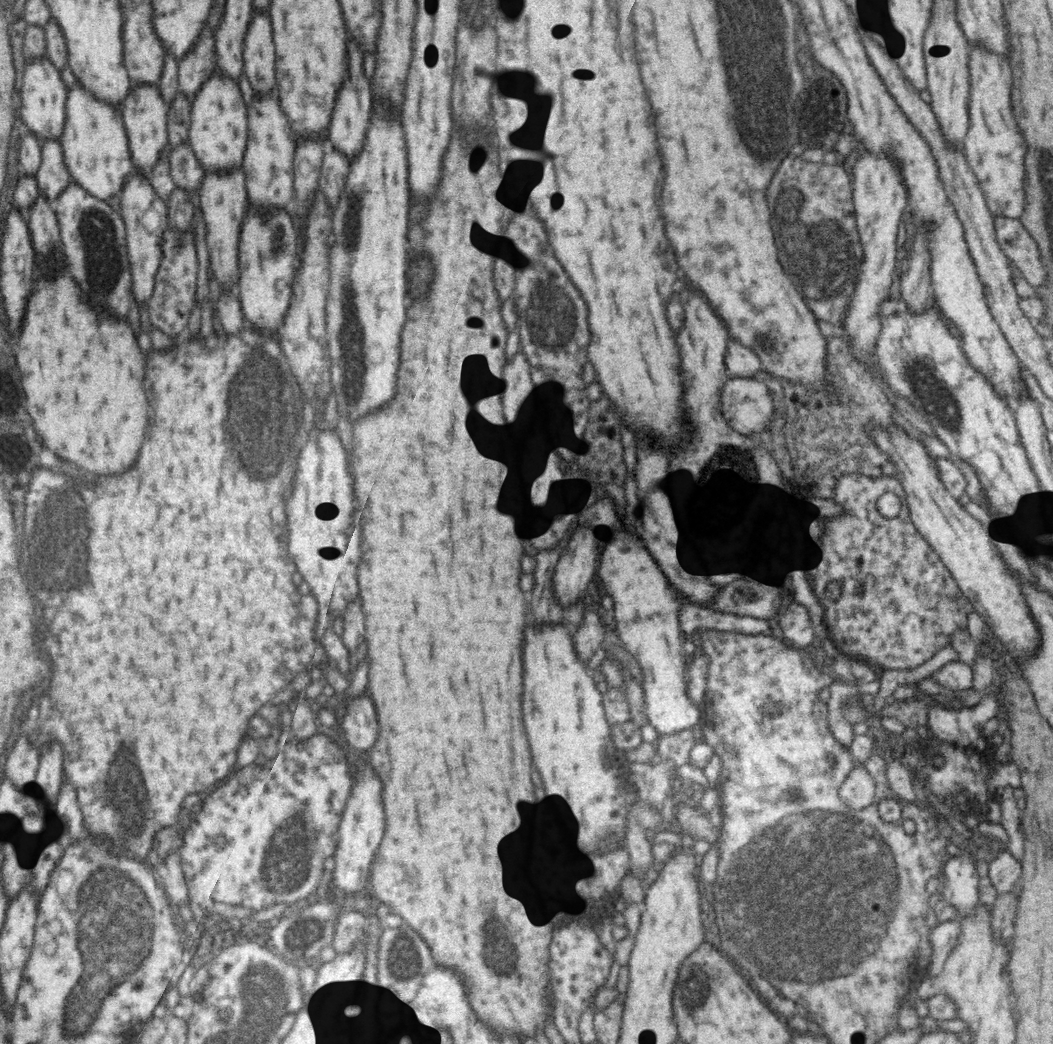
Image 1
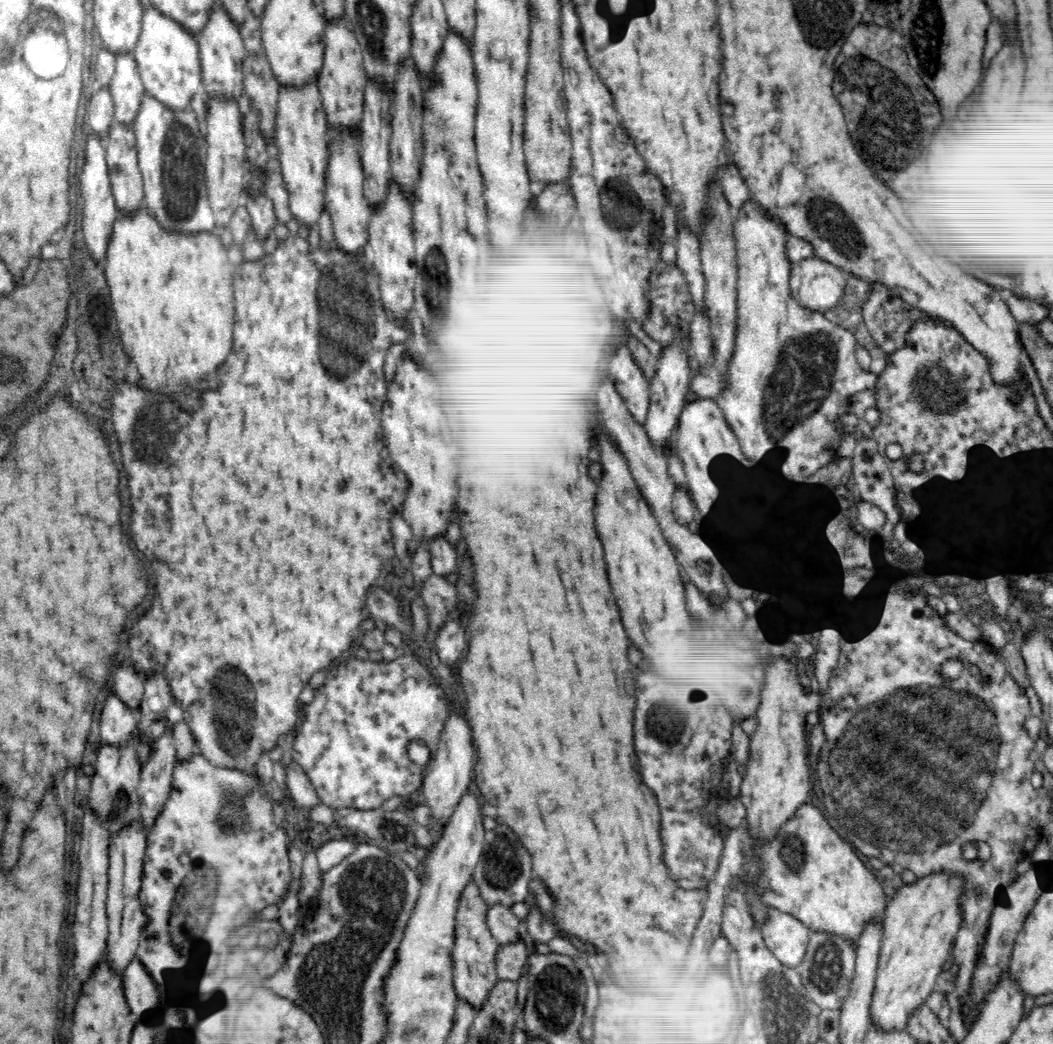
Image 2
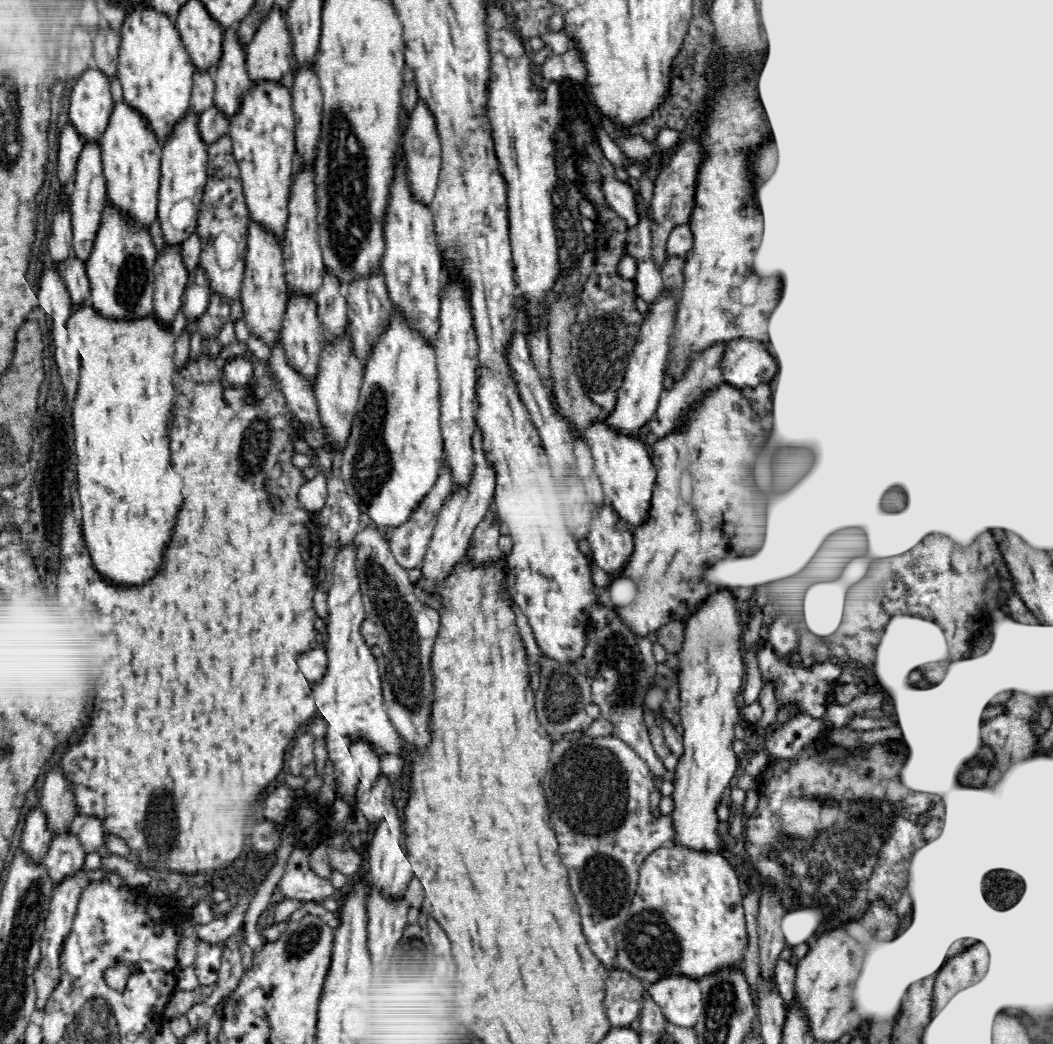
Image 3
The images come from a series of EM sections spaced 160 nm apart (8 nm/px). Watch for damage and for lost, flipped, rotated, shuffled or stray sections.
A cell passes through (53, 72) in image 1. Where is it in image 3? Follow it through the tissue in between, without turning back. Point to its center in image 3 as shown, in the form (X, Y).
(91, 99)

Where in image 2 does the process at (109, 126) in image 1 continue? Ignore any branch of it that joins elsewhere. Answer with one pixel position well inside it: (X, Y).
(167, 55)

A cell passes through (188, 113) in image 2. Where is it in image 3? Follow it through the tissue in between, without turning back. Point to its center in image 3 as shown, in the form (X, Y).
(121, 265)

